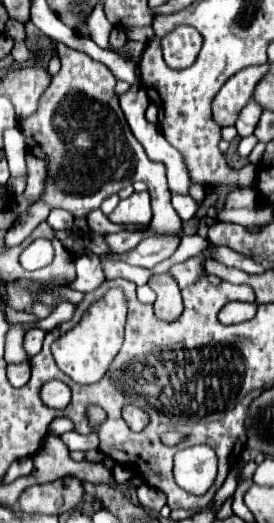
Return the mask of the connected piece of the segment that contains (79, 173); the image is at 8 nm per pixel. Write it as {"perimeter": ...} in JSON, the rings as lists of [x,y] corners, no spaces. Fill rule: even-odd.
{"perimeter":[[[58,44],[58,56],[62,60],[62,68],[58,76],[52,78],[52,84],[46,88],[38,102],[38,110],[24,118],[20,122],[20,130],[26,139],[27,148],[44,160],[48,164],[48,174],[46,174],[46,184],[44,192],[40,194],[40,202],[48,204],[50,210],[62,208],[62,210],[84,210],[84,204],[92,204],[94,198],[110,198],[116,194],[120,188],[124,188],[126,178],[132,180],[142,180],[148,184],[150,196],[152,196],[152,208],[154,208],[154,218],[150,222],[148,232],[120,231],[108,234],[105,240],[110,246],[112,254],[126,254],[130,252],[146,234],[176,234],[182,230],[182,220],[172,208],[170,202],[170,190],[166,186],[166,168],[162,168],[158,162],[152,162],[146,152],[142,150],[140,142],[130,134],[130,128],[126,126],[126,120],[122,118],[122,110],[118,106],[118,96],[114,92],[116,76],[102,64],[92,60],[88,54],[78,52],[68,48],[66,44]],[[82,104],[82,114],[76,114],[74,106]]]}

